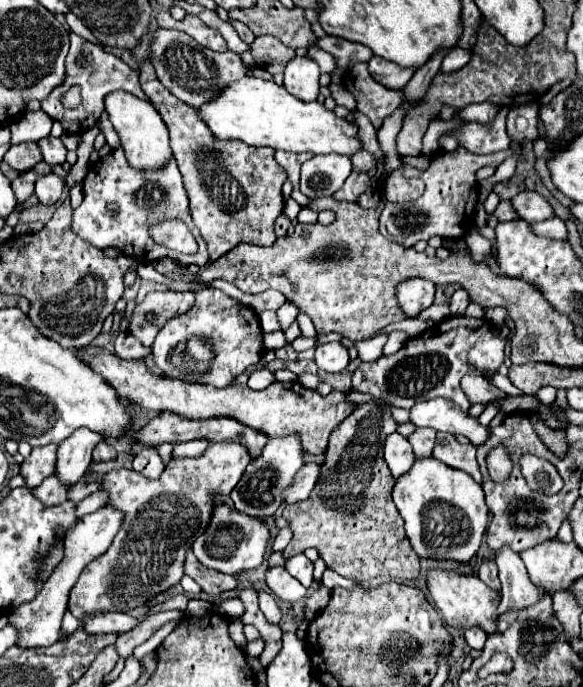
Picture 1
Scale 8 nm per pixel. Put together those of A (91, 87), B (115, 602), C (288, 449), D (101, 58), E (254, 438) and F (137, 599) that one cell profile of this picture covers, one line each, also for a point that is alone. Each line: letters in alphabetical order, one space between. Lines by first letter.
A D
B F
C
E

